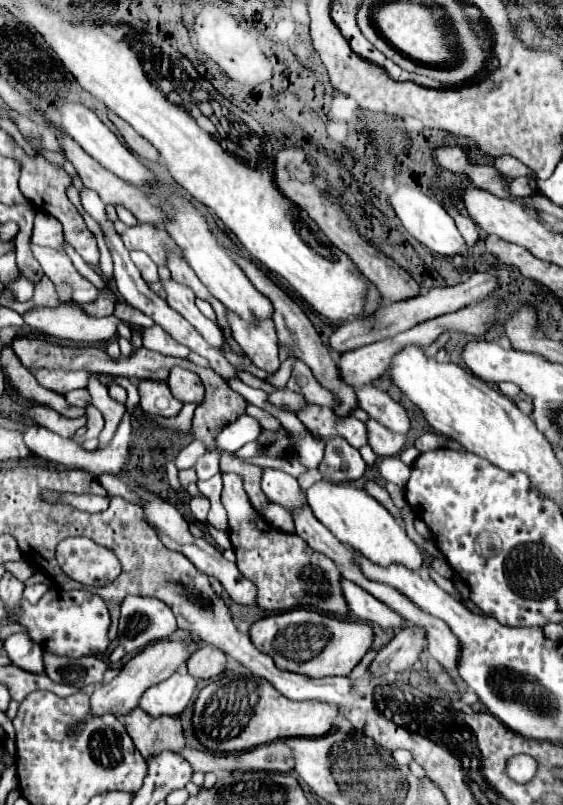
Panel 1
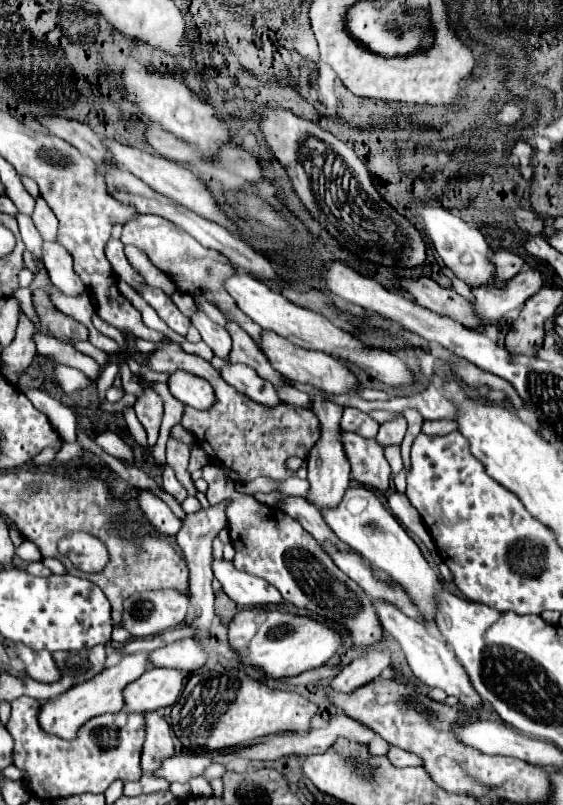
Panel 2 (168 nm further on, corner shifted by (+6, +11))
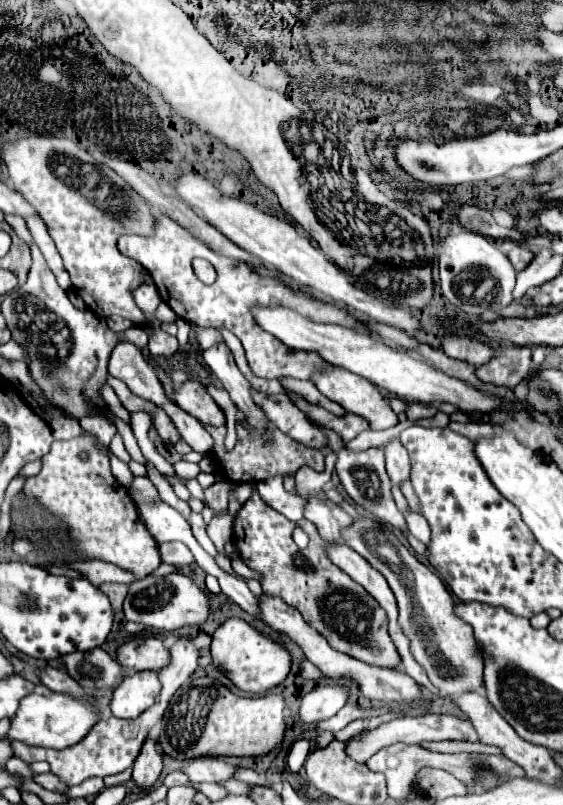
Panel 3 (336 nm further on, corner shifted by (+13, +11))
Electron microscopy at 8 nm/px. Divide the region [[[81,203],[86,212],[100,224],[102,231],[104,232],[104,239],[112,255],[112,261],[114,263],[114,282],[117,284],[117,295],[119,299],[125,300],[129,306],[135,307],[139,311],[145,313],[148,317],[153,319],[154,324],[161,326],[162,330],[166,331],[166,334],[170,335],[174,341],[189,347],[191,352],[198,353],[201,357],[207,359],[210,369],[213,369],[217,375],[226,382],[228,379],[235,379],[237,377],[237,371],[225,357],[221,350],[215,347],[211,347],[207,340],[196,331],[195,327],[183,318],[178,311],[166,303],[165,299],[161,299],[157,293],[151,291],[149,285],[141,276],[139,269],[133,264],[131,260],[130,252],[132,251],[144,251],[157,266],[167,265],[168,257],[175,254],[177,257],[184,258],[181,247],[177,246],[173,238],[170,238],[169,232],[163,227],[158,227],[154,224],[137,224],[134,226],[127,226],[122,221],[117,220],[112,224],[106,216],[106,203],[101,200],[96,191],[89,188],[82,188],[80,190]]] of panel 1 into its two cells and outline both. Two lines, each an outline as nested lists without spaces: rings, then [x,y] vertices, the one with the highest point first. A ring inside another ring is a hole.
[[[82,188],[80,190],[81,203],[86,210],[86,212],[95,219],[100,224],[102,231],[104,232],[104,239],[106,240],[107,246],[110,250],[110,255],[112,255],[112,261],[114,263],[114,282],[117,284],[117,295],[119,299],[125,300],[129,306],[135,307],[139,311],[145,313],[148,317],[153,319],[154,324],[161,326],[162,330],[166,331],[166,334],[170,335],[174,341],[189,347],[191,352],[198,353],[201,357],[207,359],[210,369],[213,369],[217,375],[220,375],[221,378],[226,382],[228,379],[235,379],[237,377],[237,371],[225,357],[221,350],[218,350],[215,347],[211,347],[207,340],[196,331],[195,327],[183,318],[178,311],[173,310],[173,308],[166,303],[165,299],[161,299],[157,293],[151,291],[149,285],[141,276],[139,269],[133,264],[131,260],[130,251],[125,248],[123,241],[117,231],[115,231],[114,224],[110,222],[106,216],[106,203],[104,200],[101,200],[97,195],[96,191],[93,191],[89,188]]]
[[[120,220],[114,223],[114,227],[128,251],[144,251],[157,266],[166,266],[168,257],[173,254],[184,258],[181,247],[177,246],[163,227],[154,224],[137,224],[129,227]]]

